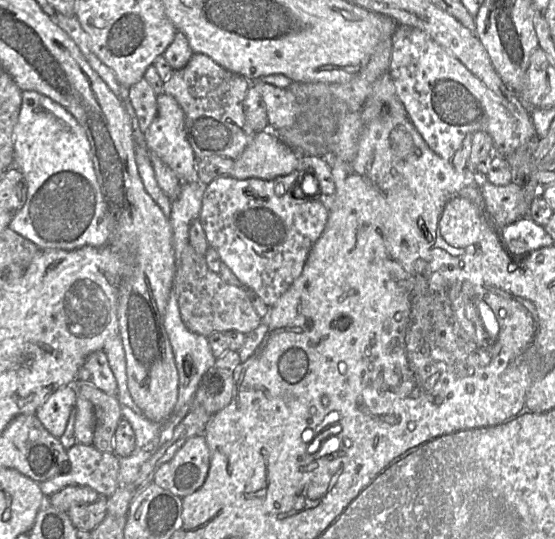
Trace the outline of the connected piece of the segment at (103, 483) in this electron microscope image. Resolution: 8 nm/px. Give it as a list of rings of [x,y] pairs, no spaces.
[[[76,443],[70,449],[67,450],[67,456],[68,456],[68,467],[65,472],[39,483],[39,487],[43,495],[45,496],[45,501],[52,494],[58,492],[59,490],[63,489],[66,486],[72,486],[72,485],[89,487],[94,491],[96,491],[97,493],[106,496],[107,498],[112,496],[112,494],[116,491],[116,489],[119,486],[119,481],[118,481],[119,457],[116,454],[101,452],[97,450],[94,446],[92,446],[92,444],[85,445],[85,444]]]

